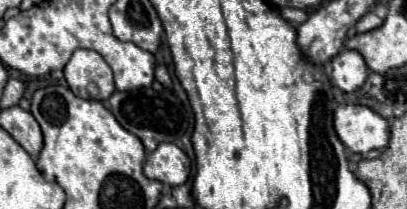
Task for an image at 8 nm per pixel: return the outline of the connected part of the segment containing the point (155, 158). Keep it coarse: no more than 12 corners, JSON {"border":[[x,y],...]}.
{"border":[[158,144],[144,174],[180,186],[190,158],[176,144]]}

